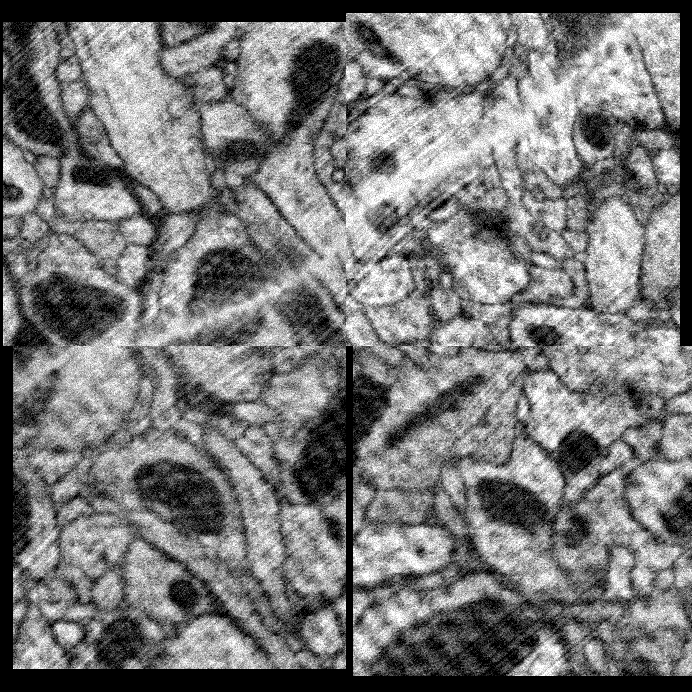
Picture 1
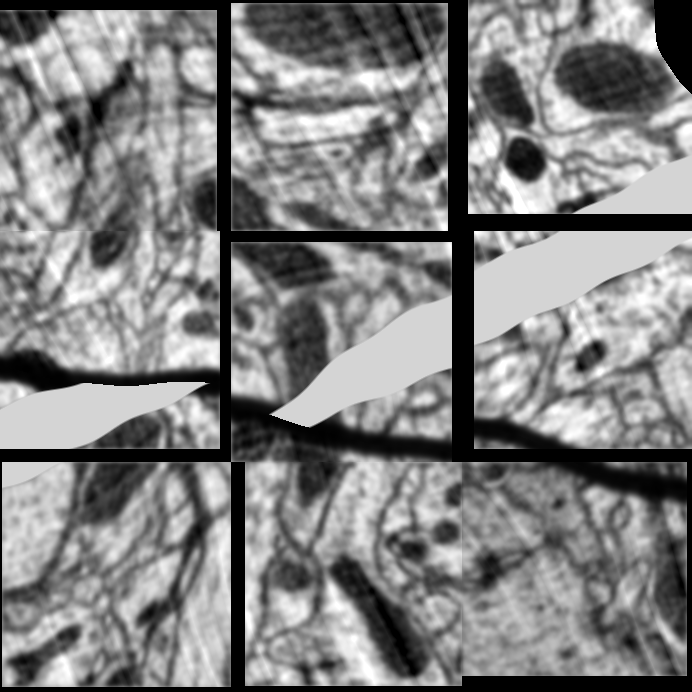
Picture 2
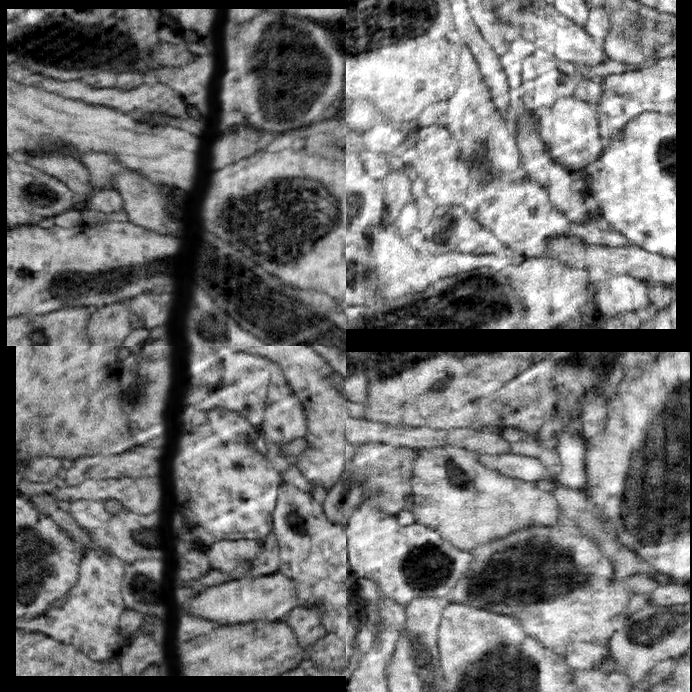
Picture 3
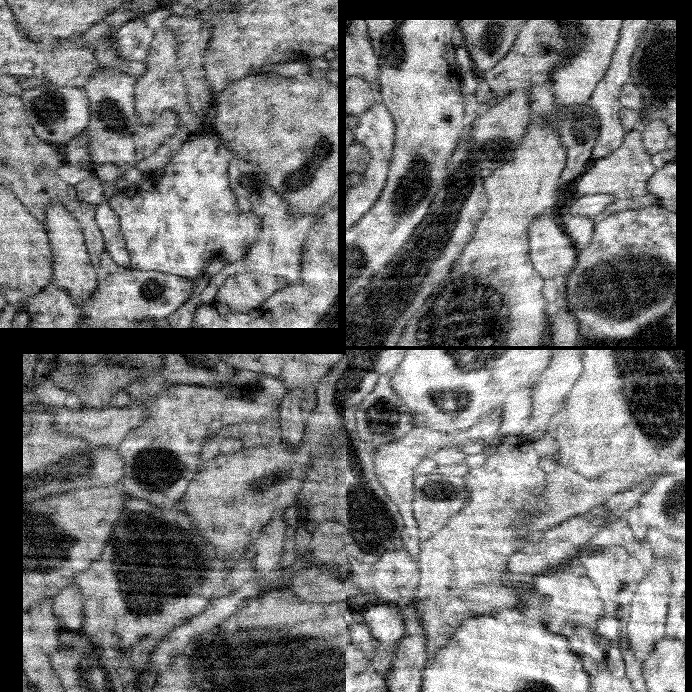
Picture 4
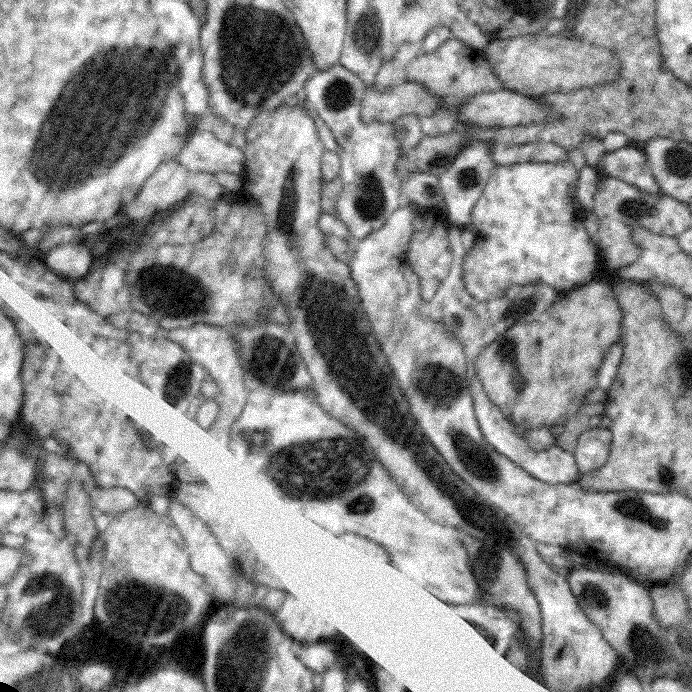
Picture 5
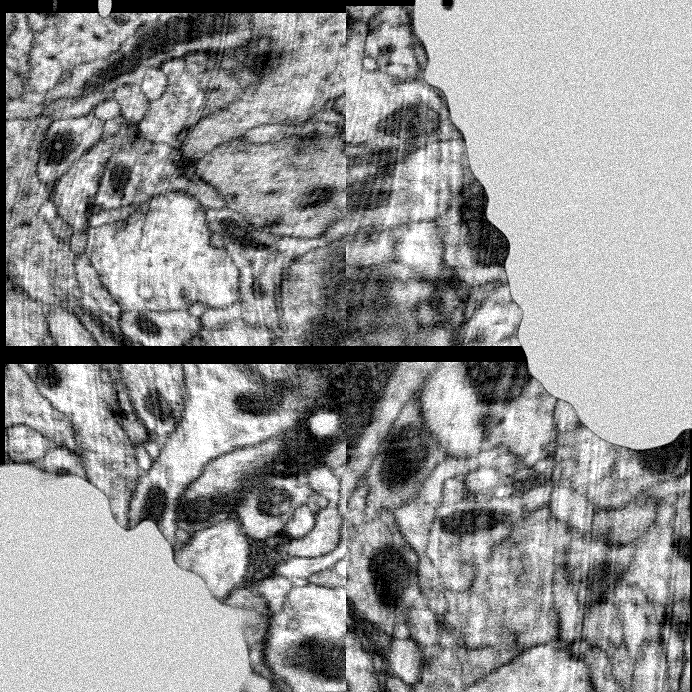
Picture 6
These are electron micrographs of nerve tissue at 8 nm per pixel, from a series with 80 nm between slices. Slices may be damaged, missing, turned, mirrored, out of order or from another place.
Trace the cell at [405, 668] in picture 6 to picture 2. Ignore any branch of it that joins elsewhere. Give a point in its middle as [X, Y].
[199, 68]

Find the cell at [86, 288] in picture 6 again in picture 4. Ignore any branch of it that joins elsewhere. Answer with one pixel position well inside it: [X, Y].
[108, 222]

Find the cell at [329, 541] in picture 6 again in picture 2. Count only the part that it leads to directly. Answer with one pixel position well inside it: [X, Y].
[140, 598]

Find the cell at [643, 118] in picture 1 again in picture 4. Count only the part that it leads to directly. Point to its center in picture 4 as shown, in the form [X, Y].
[3, 45]

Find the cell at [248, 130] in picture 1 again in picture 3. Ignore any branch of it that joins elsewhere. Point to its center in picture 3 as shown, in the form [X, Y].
[162, 208]

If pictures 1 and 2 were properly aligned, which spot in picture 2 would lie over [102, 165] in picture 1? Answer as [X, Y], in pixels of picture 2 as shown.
[164, 615]

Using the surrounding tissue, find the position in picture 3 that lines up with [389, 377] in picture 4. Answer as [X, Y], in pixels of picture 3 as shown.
[340, 296]

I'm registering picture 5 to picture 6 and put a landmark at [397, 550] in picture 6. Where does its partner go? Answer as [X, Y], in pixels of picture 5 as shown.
[178, 306]

